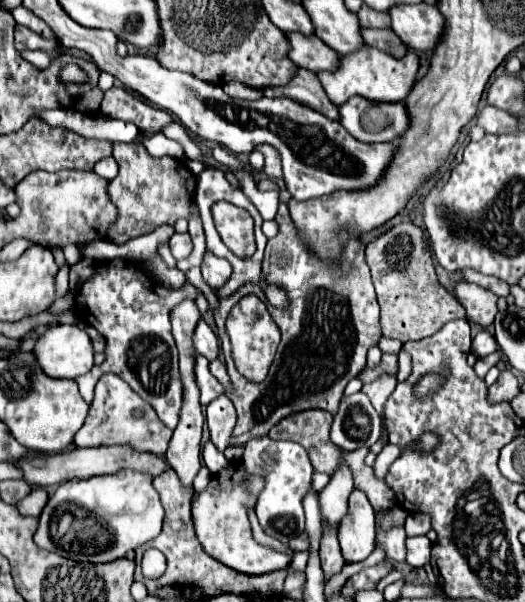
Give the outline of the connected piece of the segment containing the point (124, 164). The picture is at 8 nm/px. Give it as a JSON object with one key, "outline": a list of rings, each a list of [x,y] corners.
{"outline":[[[116,142],[112,146],[112,156],[116,158],[120,172],[110,182],[108,194],[112,204],[118,208],[118,220],[110,226],[108,238],[114,244],[126,244],[132,238],[150,234],[154,228],[162,224],[176,224],[178,218],[190,220],[198,206],[194,202],[194,190],[190,190],[192,176],[180,176],[180,170],[186,170],[186,166],[180,160],[174,160],[170,156],[154,158],[146,152],[142,144],[122,144]]]}

